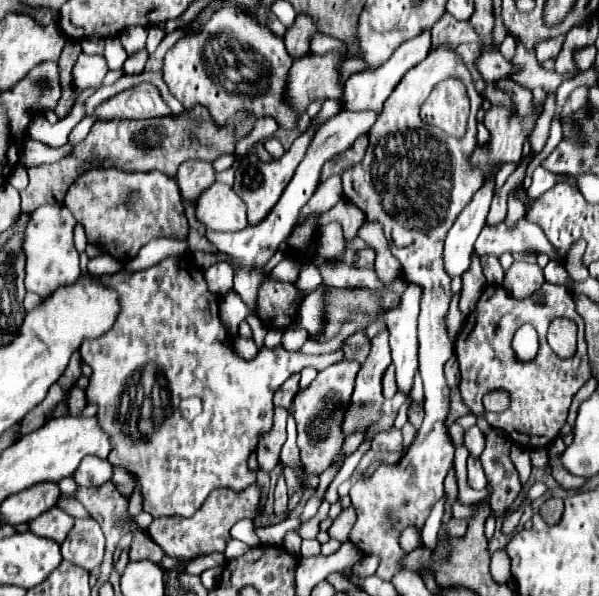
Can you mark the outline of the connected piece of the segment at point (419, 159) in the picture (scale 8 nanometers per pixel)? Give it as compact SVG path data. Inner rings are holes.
M441 44L441 46L433 48L429 52L429 56L421 64L417 64L417 68L411 68L401 78L401 84L397 84L397 88L393 90L393 94L385 102L385 108L381 110L377 124L369 132L369 150L367 150L363 162L345 170L341 176L345 198L349 202L353 202L357 208L361 208L367 218L383 224L389 248L391 248L393 256L401 262L405 278L423 288L421 302L419 302L419 374L421 374L421 380L425 386L423 424L419 428L415 442L411 444L407 454L397 464L379 466L369 478L361 478L349 492L351 504L357 510L357 522L349 534L349 540L363 554L375 554L381 558L381 564L377 570L377 576L381 580L391 580L391 576L401 570L399 558L405 556L405 552L399 548L397 540L399 540L403 528L407 528L407 526L421 528L425 524L433 504L443 496L443 480L445 480L449 468L453 466L453 442L449 436L449 428L445 426L445 418L449 414L449 386L443 378L443 366L453 356L453 340L449 338L447 326L445 326L445 316L447 316L449 302L451 302L451 278L443 266L443 242L445 242L445 236L447 236L449 228L453 226L453 220L457 218L457 214L465 208L465 204L469 204L473 194L483 184L483 172L479 168L473 168L469 162L471 152L475 150L475 134L477 134L475 114L481 108L481 102L483 102L483 96L475 90L475 86L471 82L471 74L467 70L467 66L463 64L461 56L457 54L455 46ZM449 76L457 76L465 84L467 96L471 100L467 132L463 138L453 138L453 136L441 132L439 128L425 128L423 130L423 122L419 118L419 106L427 100L429 92L435 88L437 82L447 80ZM375 146L379 146L379 166L377 166L375 152L373 152Z

